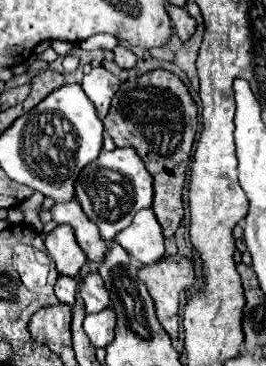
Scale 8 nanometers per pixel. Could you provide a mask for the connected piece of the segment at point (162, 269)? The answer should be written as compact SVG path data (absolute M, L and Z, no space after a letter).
M181 254L163 256L153 266L143 266L139 278L145 282L157 310L157 318L171 338L177 338L179 328L179 296L193 286L193 262Z

